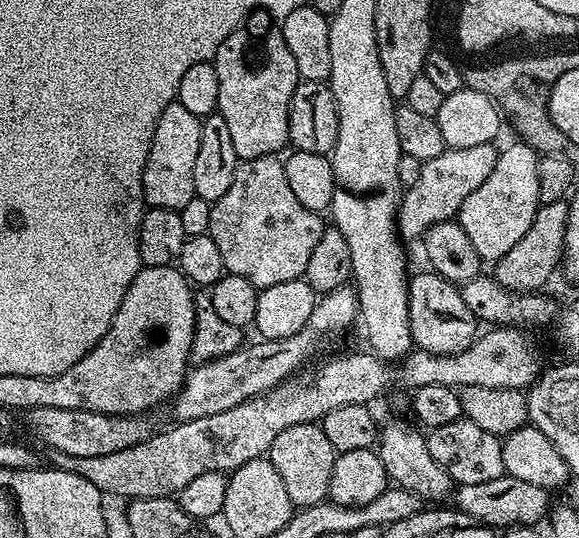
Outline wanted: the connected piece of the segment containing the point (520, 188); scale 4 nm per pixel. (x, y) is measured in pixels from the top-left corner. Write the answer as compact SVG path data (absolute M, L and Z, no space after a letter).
M521 140L507 152L498 153L490 176L463 200L463 208L457 213L463 232L474 246L475 252L486 263L494 264L507 254L526 235L535 220L542 201L539 196L538 153Z

